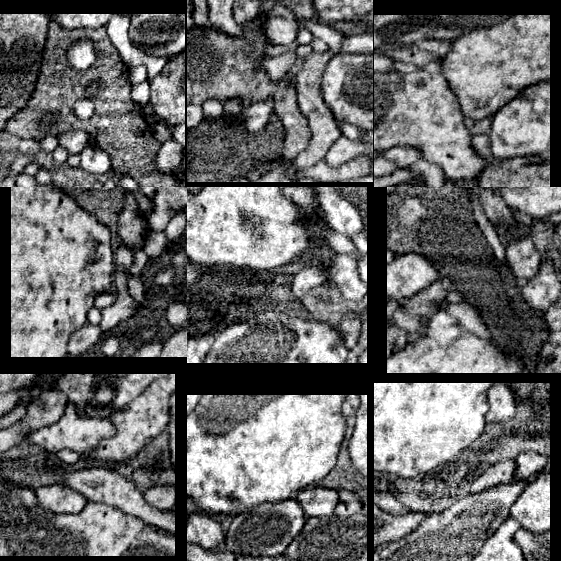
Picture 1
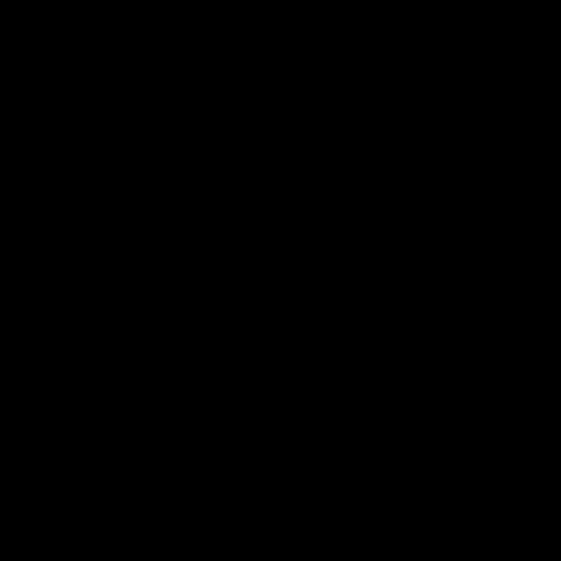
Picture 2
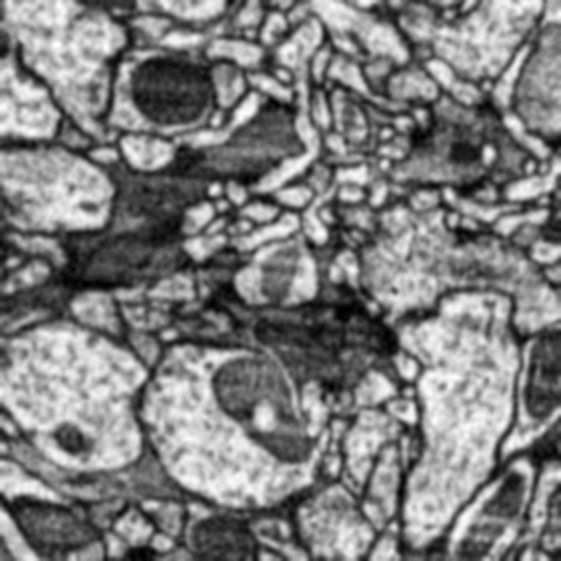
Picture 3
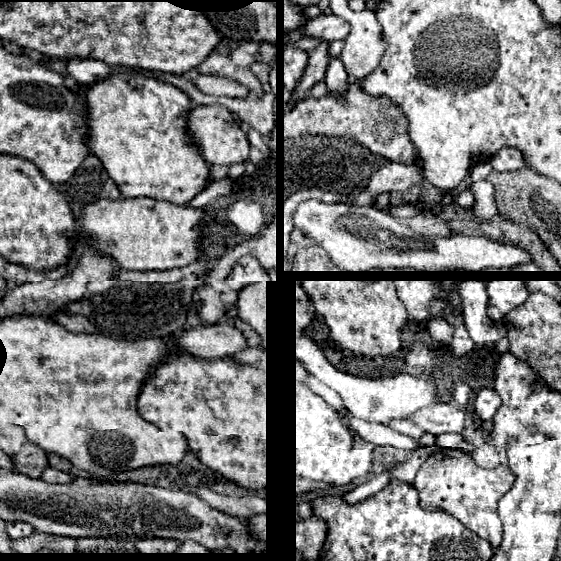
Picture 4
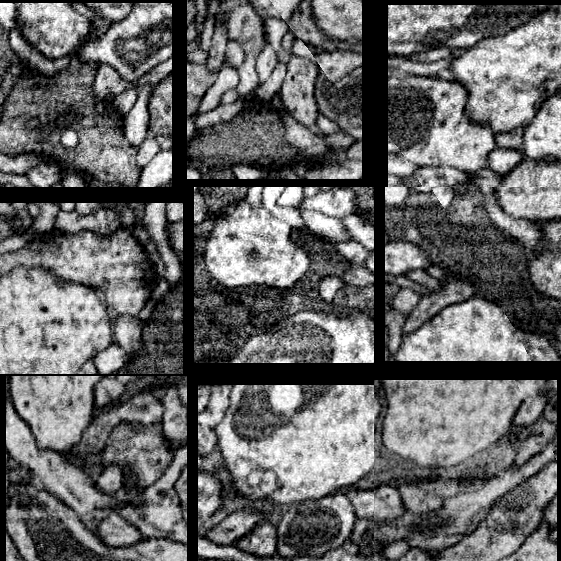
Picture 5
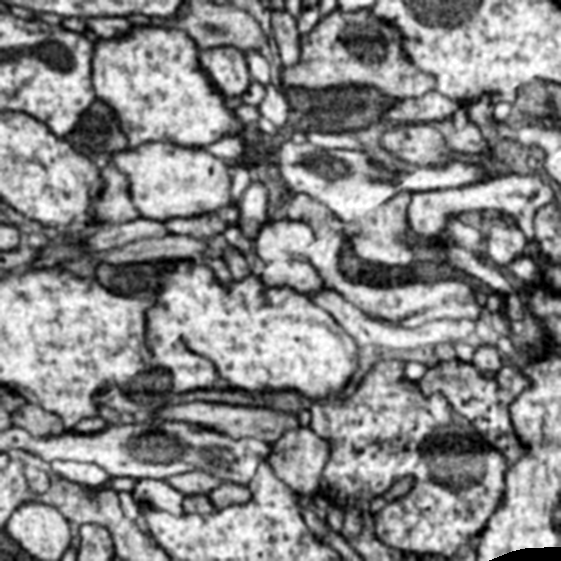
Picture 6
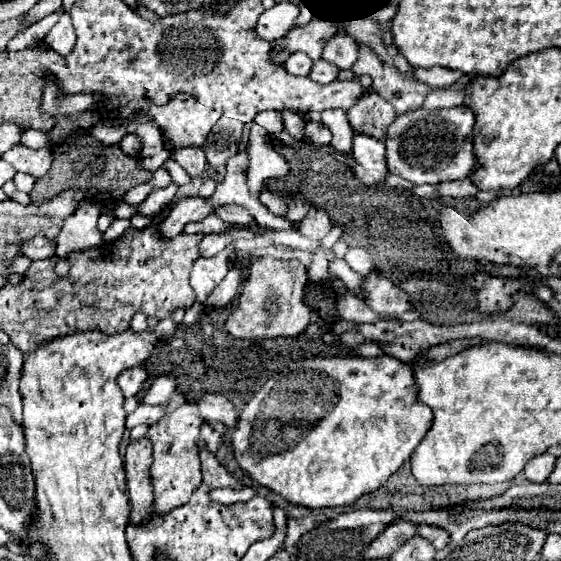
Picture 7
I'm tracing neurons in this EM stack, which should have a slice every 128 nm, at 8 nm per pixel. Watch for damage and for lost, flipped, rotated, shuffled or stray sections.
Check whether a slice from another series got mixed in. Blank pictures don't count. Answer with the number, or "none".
none

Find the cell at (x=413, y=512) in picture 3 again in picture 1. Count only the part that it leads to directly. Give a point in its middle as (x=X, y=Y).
(x=43, y=260)

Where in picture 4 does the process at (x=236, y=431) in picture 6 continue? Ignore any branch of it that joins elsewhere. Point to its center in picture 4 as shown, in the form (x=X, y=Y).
(x=247, y=507)

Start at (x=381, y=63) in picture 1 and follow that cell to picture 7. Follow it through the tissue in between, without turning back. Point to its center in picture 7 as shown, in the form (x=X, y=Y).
(x=119, y=59)

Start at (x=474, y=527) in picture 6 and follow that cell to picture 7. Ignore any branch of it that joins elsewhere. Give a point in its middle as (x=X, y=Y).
(x=207, y=539)

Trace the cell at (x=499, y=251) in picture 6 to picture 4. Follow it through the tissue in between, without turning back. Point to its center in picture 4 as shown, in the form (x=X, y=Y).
(x=473, y=293)

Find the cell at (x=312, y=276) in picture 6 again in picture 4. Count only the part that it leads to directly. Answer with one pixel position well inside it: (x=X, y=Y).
(x=73, y=398)

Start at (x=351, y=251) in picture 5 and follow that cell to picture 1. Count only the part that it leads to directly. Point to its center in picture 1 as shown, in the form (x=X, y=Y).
(x=341, y=272)

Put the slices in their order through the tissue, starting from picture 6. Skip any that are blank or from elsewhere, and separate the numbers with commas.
6, 4, 7, 3, 5, 1

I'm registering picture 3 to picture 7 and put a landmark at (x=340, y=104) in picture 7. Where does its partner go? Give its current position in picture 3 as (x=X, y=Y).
(x=264, y=63)

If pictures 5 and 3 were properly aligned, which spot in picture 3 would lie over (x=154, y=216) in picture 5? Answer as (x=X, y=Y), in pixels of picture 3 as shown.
(x=372, y=212)

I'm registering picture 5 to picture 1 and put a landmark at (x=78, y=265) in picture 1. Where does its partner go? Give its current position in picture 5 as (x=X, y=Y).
(x=75, y=324)

